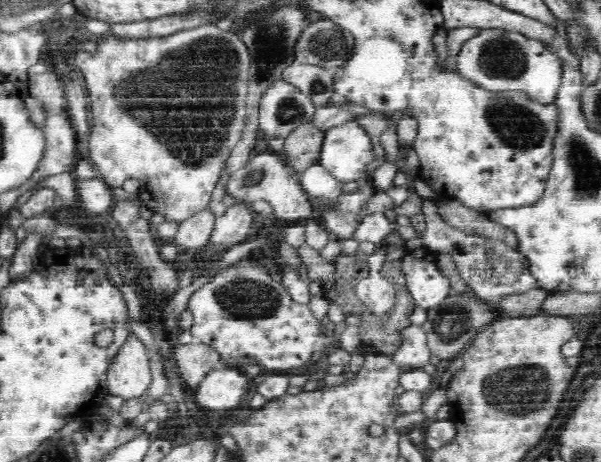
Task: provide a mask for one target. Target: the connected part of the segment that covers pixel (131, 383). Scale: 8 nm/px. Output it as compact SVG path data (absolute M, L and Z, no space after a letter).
M129 331L117 353L109 360L106 377L109 393L123 399L141 395L150 384L149 360L147 345L139 335Z

